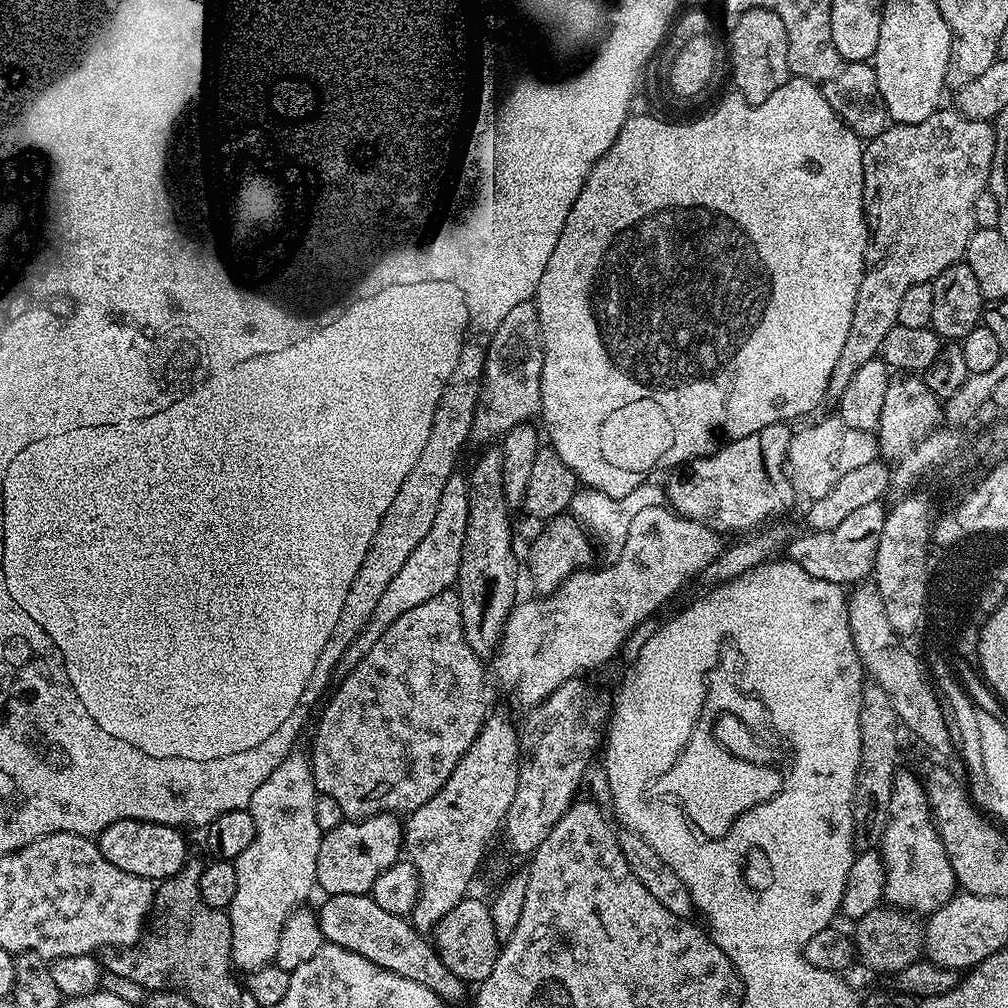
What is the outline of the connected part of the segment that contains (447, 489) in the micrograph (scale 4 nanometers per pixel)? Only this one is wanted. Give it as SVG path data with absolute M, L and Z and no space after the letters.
M453 474L442 489L442 498L438 502L438 514L434 514L434 526L430 526L430 534L426 534L426 538L422 538L422 542L418 542L418 546L414 546L410 558L406 558L406 566L402 566L402 570L398 570L398 574L394 574L394 578L390 581L390 586L386 586L382 598L378 598L378 606L374 608L374 614L370 614L370 618L364 629L358 634L358 638L354 638L354 642L350 642L350 646L338 657L339 663L344 663L345 669L353 668L358 662L362 662L362 658L366 658L366 654L370 654L370 650L374 650L374 642L378 642L378 638L382 638L382 634L386 634L386 630L390 630L390 626L394 626L394 622L398 618L402 618L402 614L406 614L406 610L414 610L414 606L422 606L422 602L430 602L430 598L449 591L459 581L467 521L468 482L463 475Z

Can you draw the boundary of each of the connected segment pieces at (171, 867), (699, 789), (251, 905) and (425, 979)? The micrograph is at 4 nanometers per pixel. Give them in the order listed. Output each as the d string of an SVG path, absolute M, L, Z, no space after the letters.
M119 820L98 833L98 843L106 862L118 866L118 870L126 870L126 874L134 874L153 882L159 882L178 874L178 870L182 870L182 866L189 863L188 844L180 832L183 831L171 824L155 824L149 820Z
M725 668L723 672L713 675L710 680L709 688L705 697L705 709L700 713L696 726L692 731L692 738L688 740L687 746L683 749L678 759L672 764L671 768L665 769L655 780L651 781L648 792L654 798L672 798L674 796L681 804L689 823L703 836L709 839L716 839L727 835L733 823L756 805L764 804L772 800L783 788L783 775L770 766L762 766L759 761L740 759L736 755L730 754L728 750L722 748L719 739L715 735L715 720L721 714L738 715L743 724L747 724L752 731L762 726L763 714L760 708L754 705L752 697L745 697L745 700L738 703L740 698L736 695L737 684L732 681L736 674L733 668Z
M294 750L254 790L254 798L250 811L254 818L256 833L250 846L242 850L235 858L238 874L238 890L234 890L234 902L228 907L228 921L232 927L232 967L237 973L247 974L257 972L260 968L269 967L276 959L278 938L282 934L282 926L288 920L288 915L305 903L312 888L317 887L316 867L318 866L318 850L322 835L318 822L314 818L314 806L318 793L312 781L312 762L300 750Z
M338 894L328 896L325 901L318 908L318 915L320 929L327 943L342 946L354 954L362 954L370 958L370 962L394 974L402 974L402 978L410 978L410 982L426 986L445 1005L452 1006L463 1002L466 981L458 978L458 974L454 974L442 963L435 947L429 941L427 944L424 941L427 939L403 915L395 916L382 910L368 894Z

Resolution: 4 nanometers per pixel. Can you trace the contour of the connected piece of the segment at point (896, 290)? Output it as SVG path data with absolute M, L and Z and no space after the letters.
M938 110L934 114L930 114L930 118L926 118L917 124L893 123L885 128L882 134L878 134L863 145L862 178L864 179L864 214L868 221L868 248L864 251L864 277L860 283L858 298L854 302L854 318L850 318L850 334L846 334L846 346L842 346L838 366L834 366L834 374L830 374L827 391L829 397L840 397L846 390L846 386L850 386L850 378L854 378L854 374L858 374L859 368L866 366L866 362L879 357L882 338L886 338L886 334L890 334L890 330L897 324L898 305L902 303L902 297L905 296L906 290L910 290L910 286L915 284L926 284L935 280L938 273L946 270L946 266L961 263L964 260L964 251L970 242L972 233L977 229L974 222L974 202L978 202L978 194L982 194L988 186L992 159L996 149L996 130L989 121L966 118L962 113L955 110L944 111Z

